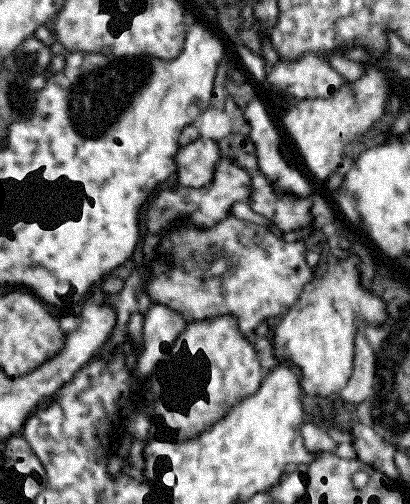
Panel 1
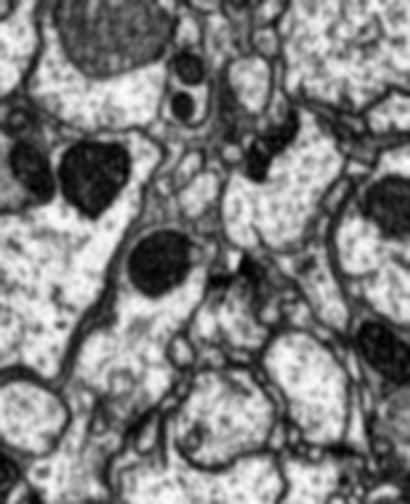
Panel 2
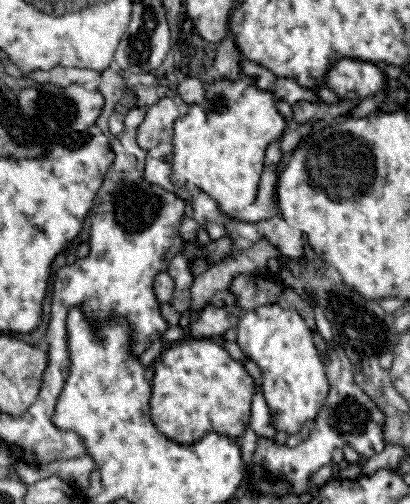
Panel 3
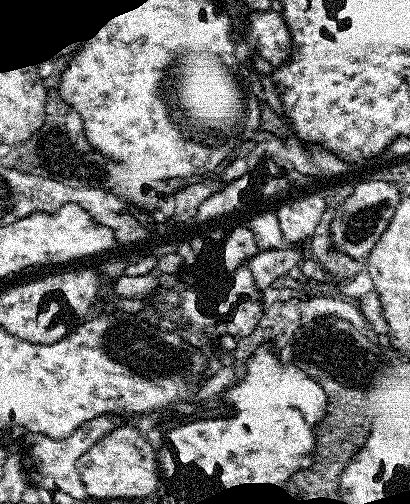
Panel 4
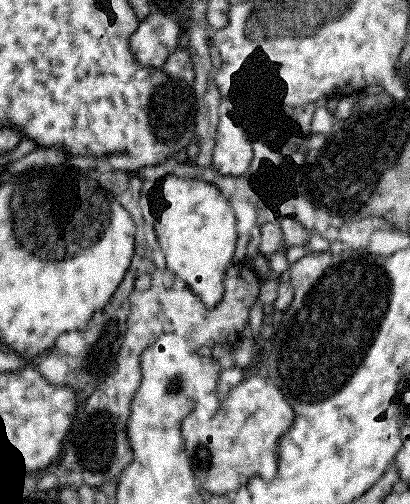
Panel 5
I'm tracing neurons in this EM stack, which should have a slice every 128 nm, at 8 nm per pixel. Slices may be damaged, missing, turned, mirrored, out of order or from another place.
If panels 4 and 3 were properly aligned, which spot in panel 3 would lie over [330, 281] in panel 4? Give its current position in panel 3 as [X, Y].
[96, 112]

